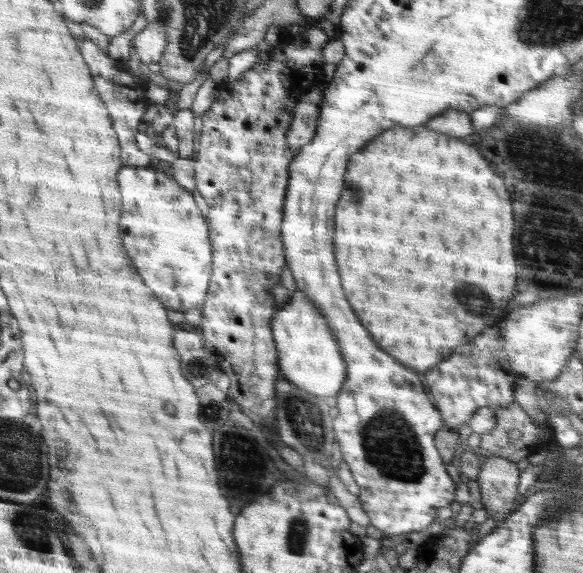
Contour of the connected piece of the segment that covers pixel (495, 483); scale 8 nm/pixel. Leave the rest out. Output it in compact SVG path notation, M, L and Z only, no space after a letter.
M495 455L491 456L491 458L481 458L481 462L482 467L479 478L477 479L479 488L481 488L481 500L478 506L485 509L487 518L493 518L497 522L497 525L501 525L501 522L512 513L513 502L516 497L519 496L517 487L519 484L520 471L514 462Z

